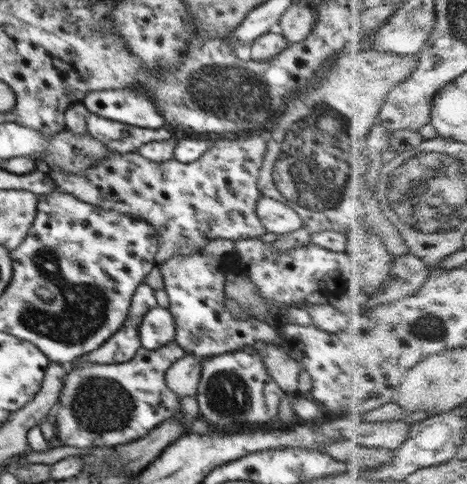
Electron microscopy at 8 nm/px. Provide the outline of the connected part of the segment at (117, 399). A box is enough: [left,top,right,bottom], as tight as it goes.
[54,341,189,448]

